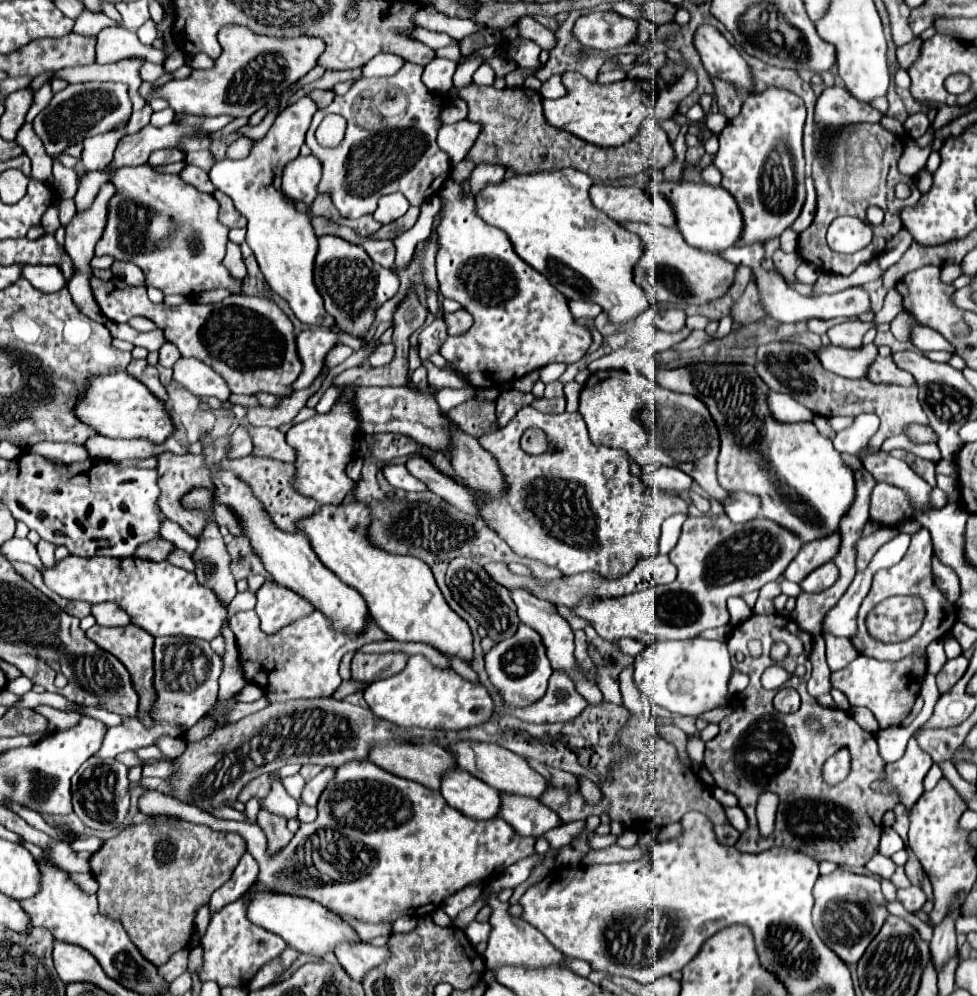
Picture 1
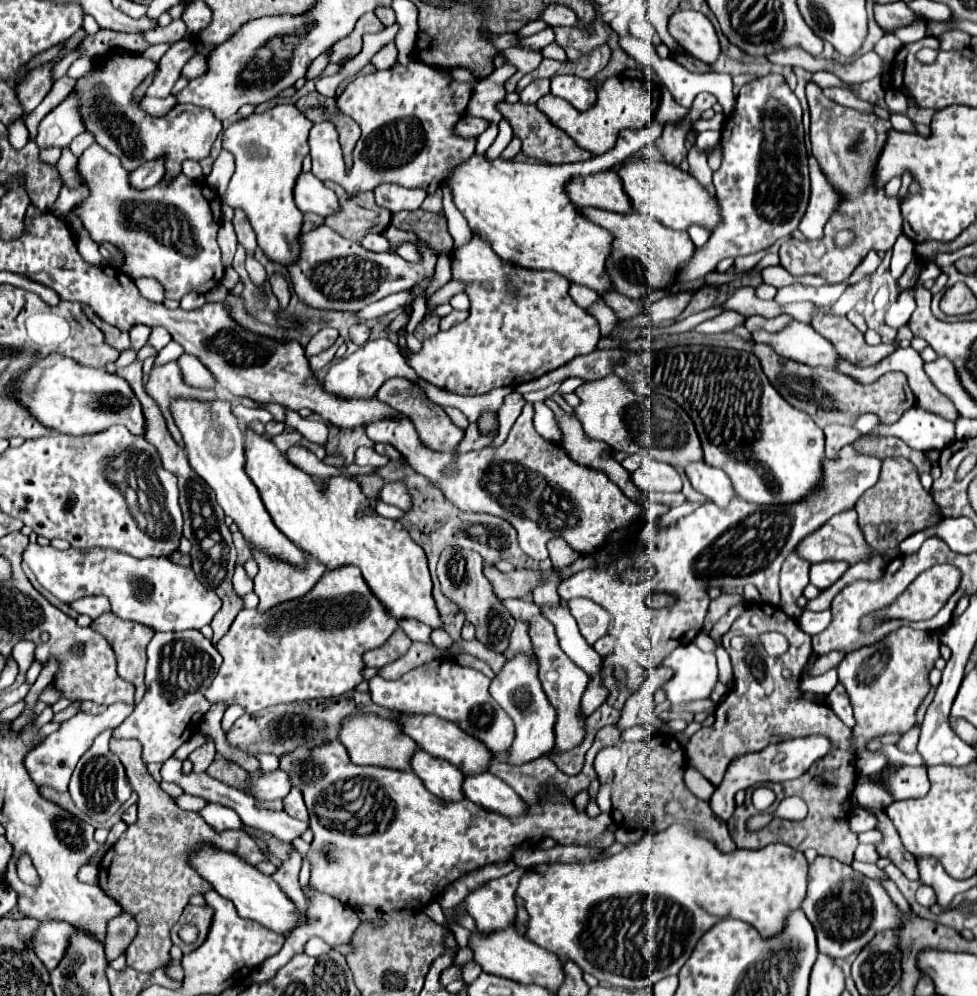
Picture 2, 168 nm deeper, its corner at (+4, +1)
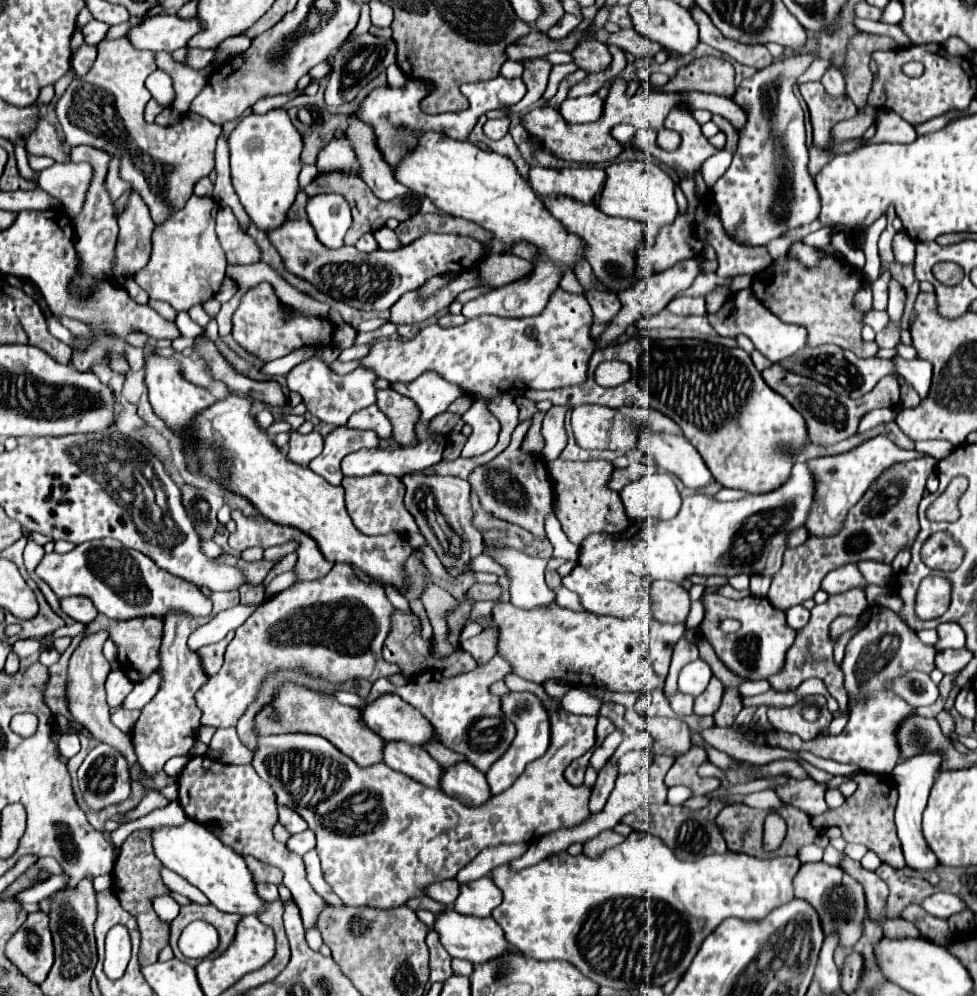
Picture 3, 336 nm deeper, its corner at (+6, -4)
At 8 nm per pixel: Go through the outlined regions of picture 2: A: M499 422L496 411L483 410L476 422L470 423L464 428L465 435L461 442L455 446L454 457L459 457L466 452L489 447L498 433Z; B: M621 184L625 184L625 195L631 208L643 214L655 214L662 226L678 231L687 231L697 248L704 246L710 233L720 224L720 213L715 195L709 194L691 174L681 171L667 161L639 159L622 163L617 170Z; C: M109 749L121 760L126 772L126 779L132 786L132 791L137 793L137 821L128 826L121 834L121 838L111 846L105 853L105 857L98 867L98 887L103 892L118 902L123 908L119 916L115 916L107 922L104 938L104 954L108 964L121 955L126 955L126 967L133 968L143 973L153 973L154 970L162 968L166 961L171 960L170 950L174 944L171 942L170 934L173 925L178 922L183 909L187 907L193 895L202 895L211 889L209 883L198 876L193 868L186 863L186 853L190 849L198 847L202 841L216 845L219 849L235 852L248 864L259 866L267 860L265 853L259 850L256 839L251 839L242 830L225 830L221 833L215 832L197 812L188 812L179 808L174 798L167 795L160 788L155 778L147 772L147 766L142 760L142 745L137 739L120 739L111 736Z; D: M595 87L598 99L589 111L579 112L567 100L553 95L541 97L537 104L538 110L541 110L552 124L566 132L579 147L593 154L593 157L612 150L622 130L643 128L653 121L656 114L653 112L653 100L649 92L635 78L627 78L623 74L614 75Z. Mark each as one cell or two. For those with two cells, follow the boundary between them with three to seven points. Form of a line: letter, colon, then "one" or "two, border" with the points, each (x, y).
A: two, border (476, 422), (479, 434), (486, 437), (492, 434), (494, 436)
B: two, border (686, 230), (692, 224), (698, 224), (709, 233)
C: two, border (123, 911), (128, 911), (137, 923), (136, 936), (128, 945), (126, 954)
D: one

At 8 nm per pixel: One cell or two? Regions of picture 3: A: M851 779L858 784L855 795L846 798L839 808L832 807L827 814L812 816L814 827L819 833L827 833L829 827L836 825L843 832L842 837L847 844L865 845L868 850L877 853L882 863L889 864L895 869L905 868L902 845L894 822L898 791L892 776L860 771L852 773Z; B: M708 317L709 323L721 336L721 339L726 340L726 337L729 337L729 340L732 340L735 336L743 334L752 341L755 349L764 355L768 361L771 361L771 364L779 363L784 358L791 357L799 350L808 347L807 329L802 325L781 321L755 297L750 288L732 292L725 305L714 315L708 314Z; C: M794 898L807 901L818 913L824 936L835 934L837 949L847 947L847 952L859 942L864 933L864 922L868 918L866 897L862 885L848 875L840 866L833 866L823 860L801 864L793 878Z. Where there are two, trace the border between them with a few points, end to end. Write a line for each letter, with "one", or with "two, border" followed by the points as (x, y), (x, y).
A: one
B: one
C: one

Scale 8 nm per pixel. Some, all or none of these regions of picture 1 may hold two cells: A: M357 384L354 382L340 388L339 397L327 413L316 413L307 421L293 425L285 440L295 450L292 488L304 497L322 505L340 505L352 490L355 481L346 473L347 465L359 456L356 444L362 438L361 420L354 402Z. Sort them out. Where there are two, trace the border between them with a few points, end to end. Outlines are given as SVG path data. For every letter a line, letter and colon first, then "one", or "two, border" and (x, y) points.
A: one

